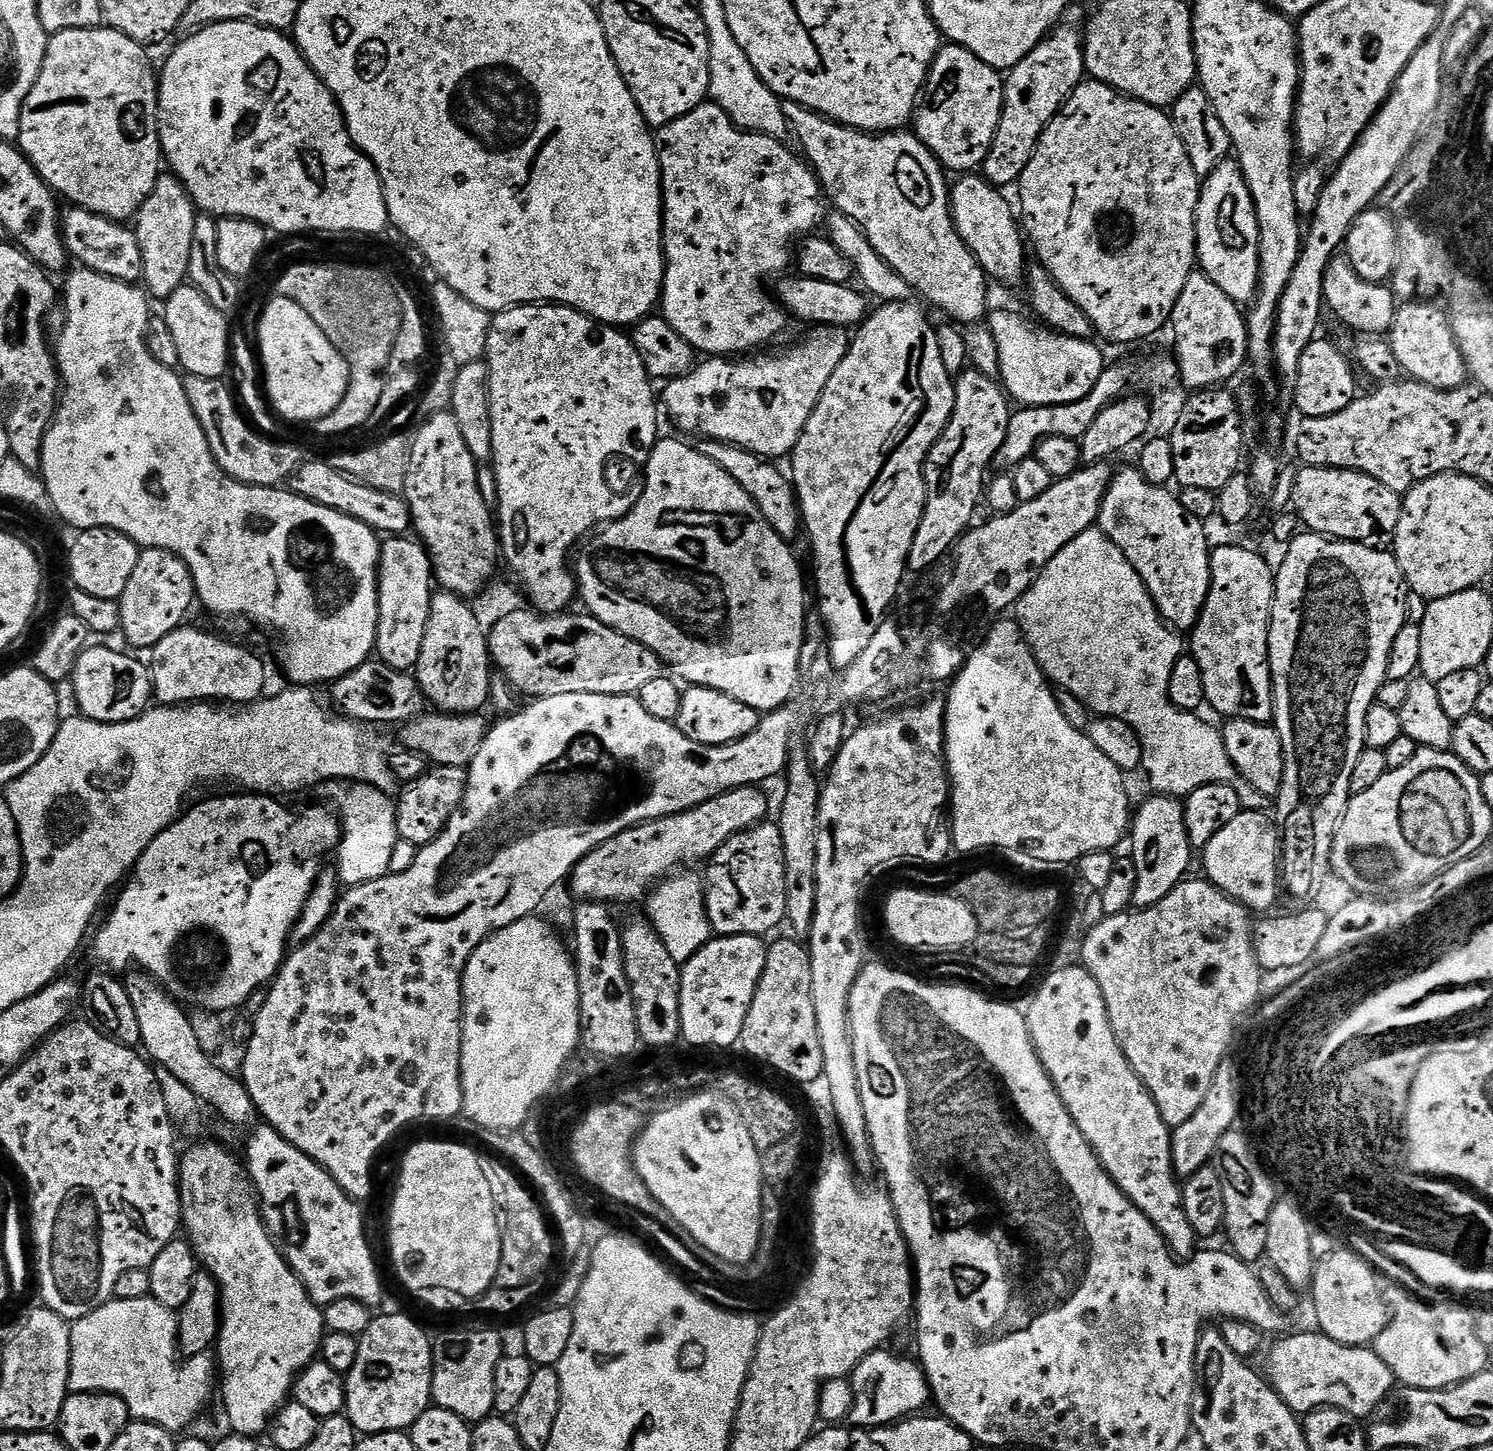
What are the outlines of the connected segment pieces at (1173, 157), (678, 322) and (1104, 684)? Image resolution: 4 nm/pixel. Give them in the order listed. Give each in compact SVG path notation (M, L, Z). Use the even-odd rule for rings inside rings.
M1088 78L1078 85L1072 92L1072 97L1060 109L1060 113L1046 126L1042 138L1036 143L1034 158L1030 158L1026 170L1022 170L1018 181L1018 216L1030 241L1031 251L1033 248L1040 259L1037 260L1039 267L1045 268L1052 275L1053 282L1080 307L1086 318L1090 318L1093 329L1116 344L1132 344L1135 340L1144 340L1147 336L1154 335L1163 324L1165 327L1171 321L1178 294L1182 294L1186 280L1197 267L1196 207L1201 183L1202 178L1194 170L1194 166L1190 166L1186 146L1182 146L1182 138L1178 138L1171 115L1165 109L1155 108L1141 100L1133 100L1108 84Z
M713 102L702 103L694 110L690 110L690 114L670 122L665 128L655 133L654 139L656 156L660 160L662 193L662 247L664 250L662 315L664 320L670 322L670 326L674 326L676 333L686 342L690 342L690 346L696 349L697 353L707 354L712 358L736 358L741 354L755 353L763 349L760 348L763 344L770 343L784 328L786 313L770 295L769 289L768 292L764 289L764 280L771 281L787 273L788 263L791 265L794 260L794 245L803 238L812 236L819 224L821 227L826 211L824 212L825 201L822 199L820 182L816 179L816 174L811 167L795 151L792 153L784 145L786 143L783 139L773 139L766 134L744 131L727 116L726 110Z
M1099 527L1087 528L1070 542L1070 546L1063 548L1028 585L1017 604L1020 605L1014 613L1015 619L1049 681L1056 688L1070 690L1070 694L1077 696L1093 713L1118 718L1136 731L1142 742L1140 768L1148 775L1153 793L1186 798L1198 790L1198 786L1232 784L1243 811L1264 812L1267 804L1269 807L1269 797L1254 790L1246 778L1238 775L1234 762L1230 762L1223 731L1199 720L1196 712L1183 712L1170 702L1170 673L1174 670L1174 662L1178 662L1185 651L1185 641L1184 644L1180 641L1179 631L1164 623L1142 578L1138 578L1138 570L1130 566L1126 554L1122 554Z

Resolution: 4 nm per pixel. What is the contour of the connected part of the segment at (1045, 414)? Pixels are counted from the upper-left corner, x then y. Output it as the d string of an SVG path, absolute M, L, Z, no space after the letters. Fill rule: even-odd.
M1108 368L1105 372L1103 369L1097 375L1094 390L1090 390L1090 394L1086 394L1086 398L1082 398L1078 402L1055 404L1054 406L1038 406L1037 408L1024 406L1019 410L1013 411L1006 430L1006 445L1029 444L1029 449L1034 450L1046 438L1051 436L1083 440L1086 430L1090 430L1094 418L1098 418L1100 411L1106 406L1110 406L1113 400L1121 399L1129 391L1128 383L1131 380L1132 372L1128 368Z

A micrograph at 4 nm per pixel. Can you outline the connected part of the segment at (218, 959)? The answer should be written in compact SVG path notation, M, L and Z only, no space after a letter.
M243 794L244 796L216 796L213 800L204 800L197 808L189 807L172 824L150 842L150 846L136 863L123 885L124 893L116 900L108 921L100 928L96 941L92 944L92 956L97 960L97 965L107 966L113 973L124 974L135 966L139 971L148 973L153 980L164 985L175 1000L185 1006L193 1004L196 1010L203 1010L213 1014L231 1013L231 1008L240 1008L260 987L271 985L276 979L284 964L284 958L290 948L292 930L300 919L302 910L306 906L308 896L316 886L316 881L322 871L320 859L327 852L335 853L340 846L342 829L339 819L331 807L304 808L301 812L291 812L284 804L279 804L279 799L268 794Z

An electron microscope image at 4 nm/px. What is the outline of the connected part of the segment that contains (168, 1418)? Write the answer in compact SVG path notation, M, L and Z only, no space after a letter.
M115 1298L103 1304L98 1310L94 1310L90 1314L86 1314L82 1319L75 1321L72 1327L72 1357L70 1358L69 1370L69 1389L72 1392L109 1392L115 1396L121 1396L128 1407L128 1415L133 1421L145 1420L151 1424L162 1426L167 1432L173 1434L180 1434L189 1427L194 1420L201 1415L200 1411L204 1408L204 1403L208 1400L208 1395L212 1392L212 1368L214 1372L214 1360L208 1354L196 1354L191 1357L192 1360L188 1364L188 1369L184 1369L180 1365L182 1353L176 1342L176 1321L178 1319L177 1313L159 1304L153 1298L147 1300L117 1300Z

